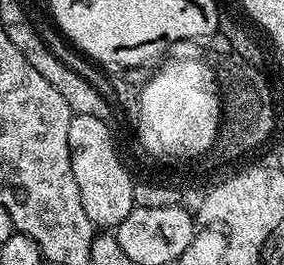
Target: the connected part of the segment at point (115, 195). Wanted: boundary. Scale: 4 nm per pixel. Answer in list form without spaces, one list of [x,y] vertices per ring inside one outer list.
[[[74,115],[67,129],[71,173],[75,173],[75,185],[79,185],[79,197],[83,197],[83,209],[91,217],[94,228],[116,229],[131,213],[133,201],[134,176],[129,176],[127,168],[117,156],[117,147],[113,144],[113,135],[109,132],[108,122],[99,117]]]

